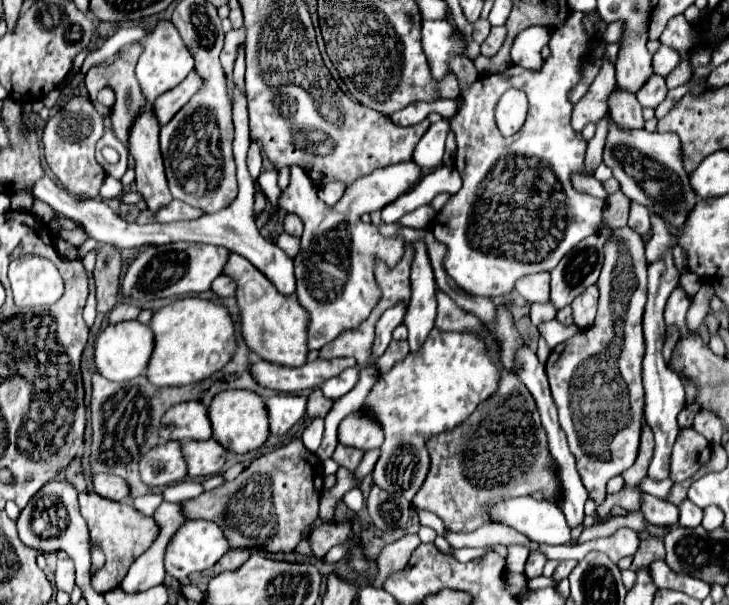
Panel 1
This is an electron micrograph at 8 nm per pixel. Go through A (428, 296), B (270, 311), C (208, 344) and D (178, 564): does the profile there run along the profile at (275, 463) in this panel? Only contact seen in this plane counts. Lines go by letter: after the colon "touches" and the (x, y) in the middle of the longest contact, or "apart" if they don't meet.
A: apart
B: apart
C: apart
D: touches (217, 525)

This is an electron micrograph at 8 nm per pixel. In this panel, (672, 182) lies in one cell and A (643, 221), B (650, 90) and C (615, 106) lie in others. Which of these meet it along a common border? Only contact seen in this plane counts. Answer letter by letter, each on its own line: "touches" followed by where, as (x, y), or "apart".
A: touches (641, 204)
B: apart
C: touches (624, 127)

